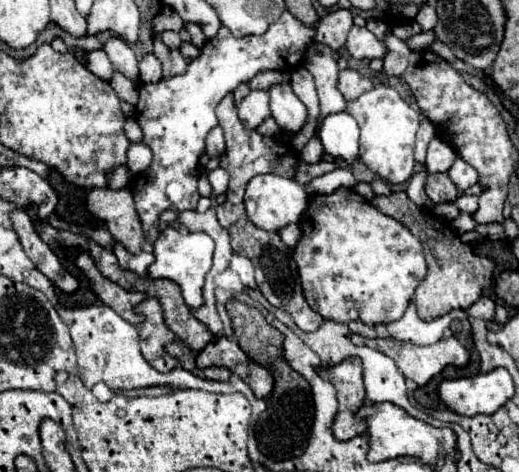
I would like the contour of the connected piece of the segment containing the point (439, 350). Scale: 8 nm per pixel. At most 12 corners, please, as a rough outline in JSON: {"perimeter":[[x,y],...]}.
{"perimeter":[[352,335],[392,357],[420,387],[446,365],[464,367],[468,351],[456,337],[432,345]]}

